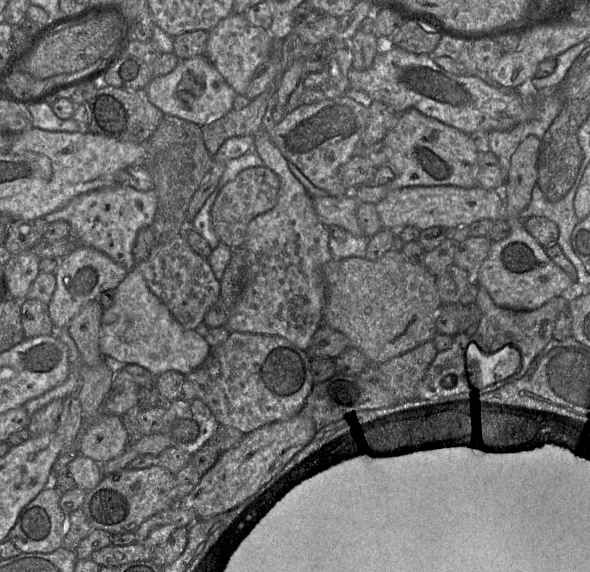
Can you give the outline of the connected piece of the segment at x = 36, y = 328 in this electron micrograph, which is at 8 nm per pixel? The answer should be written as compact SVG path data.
M37 299L22 300L21 322L25 338L51 335L55 332L48 304Z

